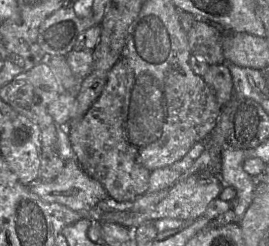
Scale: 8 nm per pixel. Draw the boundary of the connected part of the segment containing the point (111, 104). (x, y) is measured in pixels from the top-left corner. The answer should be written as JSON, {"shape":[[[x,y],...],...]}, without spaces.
{"shape":[[[121,58],[108,72],[106,84],[82,118],[64,126],[70,145],[82,169],[106,189],[117,202],[131,202],[148,191],[150,171],[130,155],[123,138],[122,104],[125,90],[126,67]]]}

